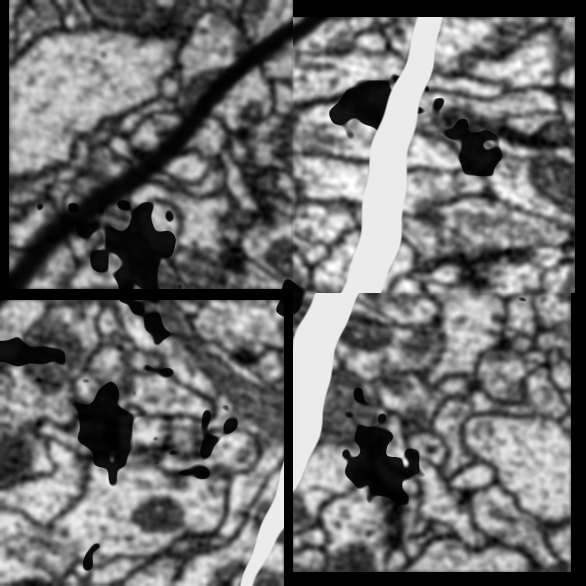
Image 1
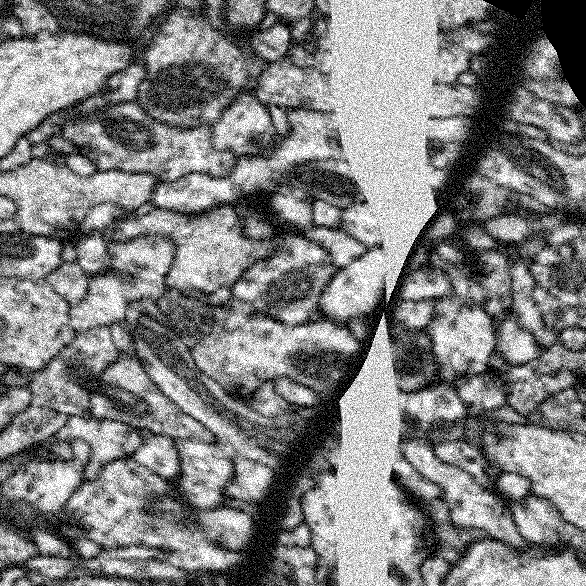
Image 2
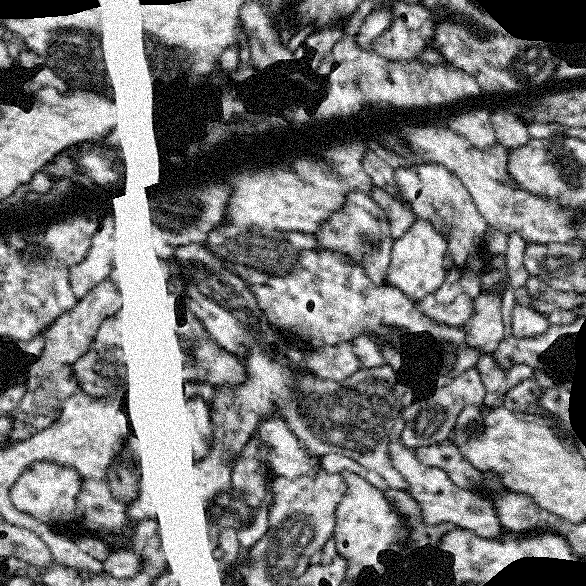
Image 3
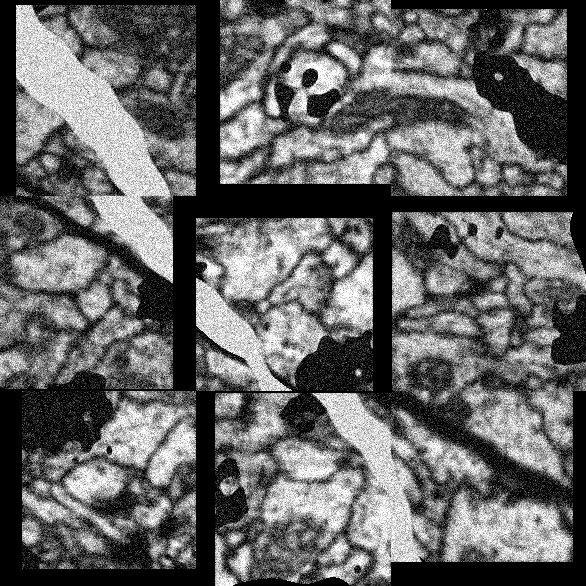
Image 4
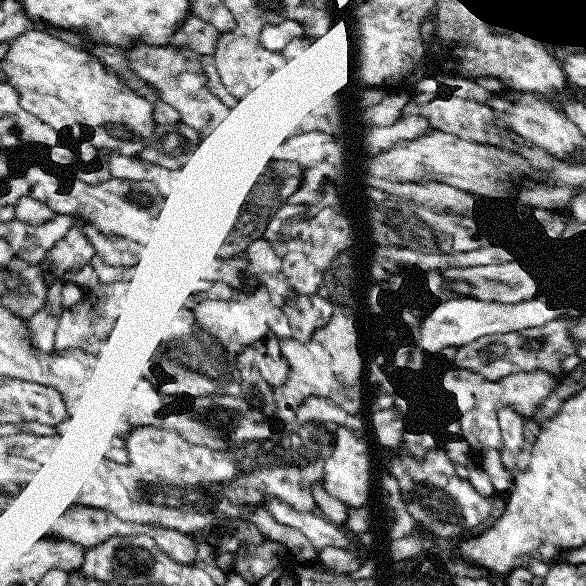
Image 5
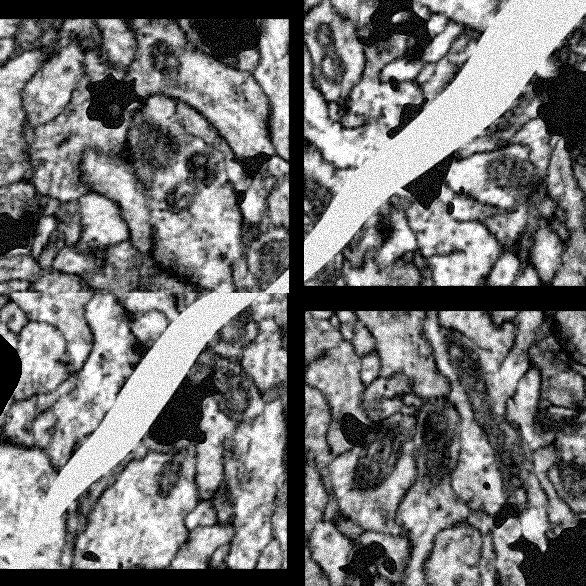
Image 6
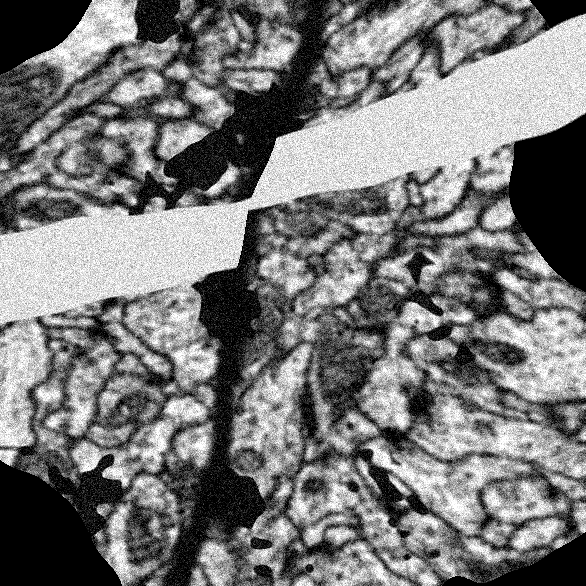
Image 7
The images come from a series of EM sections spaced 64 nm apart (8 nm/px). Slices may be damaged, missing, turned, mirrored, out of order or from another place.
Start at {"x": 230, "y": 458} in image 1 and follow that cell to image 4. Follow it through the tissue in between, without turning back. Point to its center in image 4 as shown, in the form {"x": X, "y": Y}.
{"x": 305, "y": 460}

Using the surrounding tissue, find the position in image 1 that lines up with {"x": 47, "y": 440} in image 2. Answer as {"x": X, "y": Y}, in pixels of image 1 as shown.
{"x": 23, "y": 447}

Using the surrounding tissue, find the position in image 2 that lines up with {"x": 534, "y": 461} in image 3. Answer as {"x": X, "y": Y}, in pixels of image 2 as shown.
{"x": 559, "y": 471}

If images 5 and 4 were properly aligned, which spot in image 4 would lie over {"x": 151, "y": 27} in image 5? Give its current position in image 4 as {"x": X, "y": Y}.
{"x": 469, "y": 508}

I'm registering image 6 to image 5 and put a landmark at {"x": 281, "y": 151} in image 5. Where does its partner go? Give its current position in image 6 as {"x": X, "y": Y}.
{"x": 111, "y": 334}

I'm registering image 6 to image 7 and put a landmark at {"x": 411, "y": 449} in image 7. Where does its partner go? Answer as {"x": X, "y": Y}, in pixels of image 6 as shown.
{"x": 96, "y": 294}

